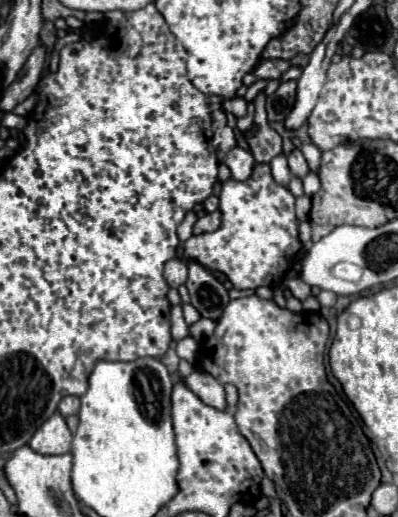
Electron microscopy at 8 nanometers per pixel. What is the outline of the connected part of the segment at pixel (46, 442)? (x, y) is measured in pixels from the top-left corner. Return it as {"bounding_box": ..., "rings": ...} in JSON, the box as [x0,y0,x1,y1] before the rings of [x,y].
{"bounding_box":[30,412,72,454],"rings":[[[60,412],[52,414],[30,440],[30,448],[38,454],[68,454],[72,450],[72,434]]]}

